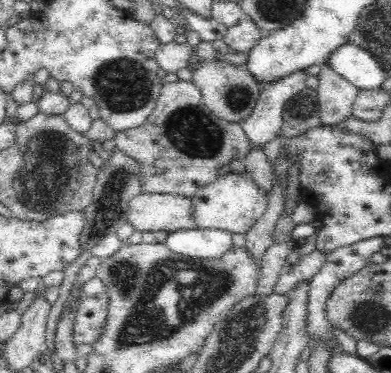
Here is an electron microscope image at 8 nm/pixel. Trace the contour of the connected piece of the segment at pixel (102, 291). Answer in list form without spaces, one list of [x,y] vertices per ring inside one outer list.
[[[96,276],[84,283],[79,293],[79,305],[75,309],[73,345],[94,342],[100,336],[106,322],[109,294],[105,284]]]

